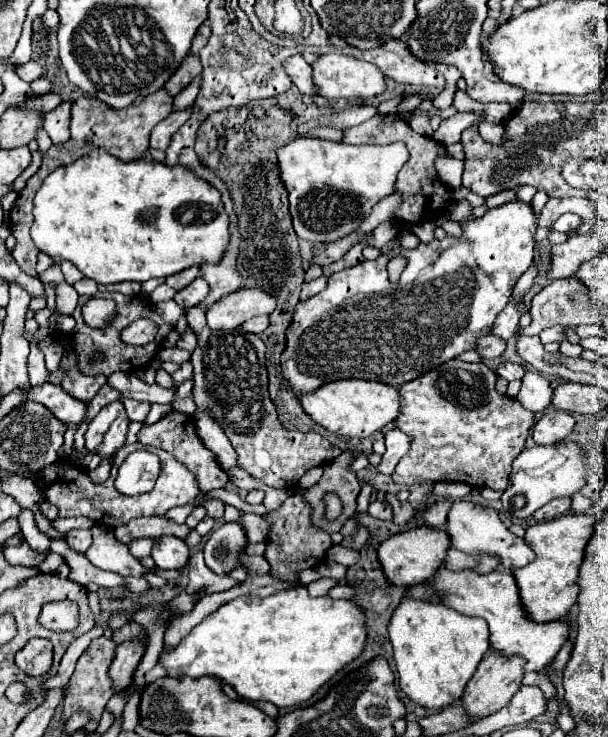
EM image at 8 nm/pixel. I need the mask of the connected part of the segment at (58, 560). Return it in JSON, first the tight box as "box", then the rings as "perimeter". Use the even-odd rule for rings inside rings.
{"box":[38,553,64,573],"perimeter":[[[50,553],[38,569],[40,569],[42,573],[54,573],[60,565],[64,565],[64,557],[58,555],[58,553]]]}

